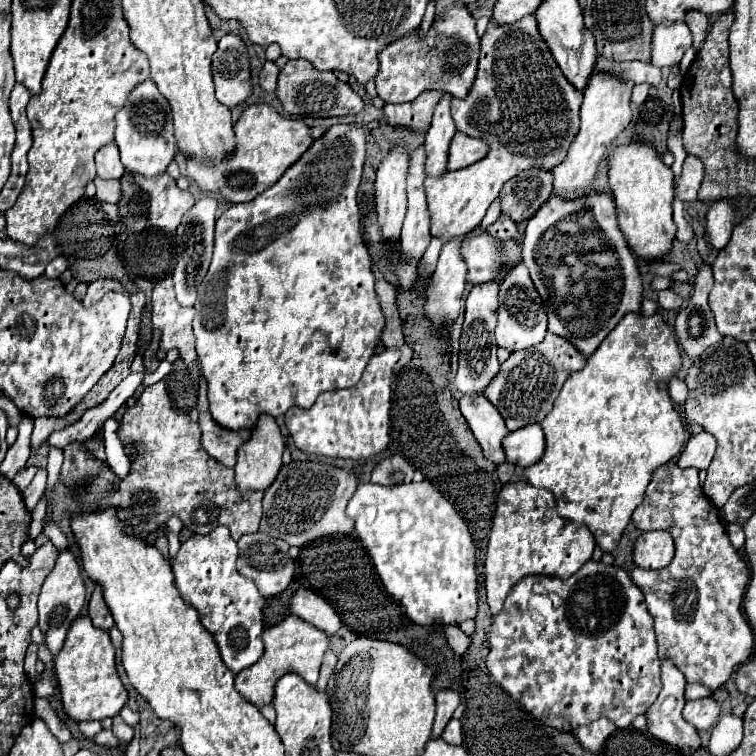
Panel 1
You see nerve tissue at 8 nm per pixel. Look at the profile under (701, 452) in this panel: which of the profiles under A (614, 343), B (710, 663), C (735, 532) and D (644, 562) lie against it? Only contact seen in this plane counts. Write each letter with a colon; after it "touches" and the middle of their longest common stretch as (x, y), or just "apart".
A: touches (683, 446)
B: touches (686, 467)
C: apart
D: apart

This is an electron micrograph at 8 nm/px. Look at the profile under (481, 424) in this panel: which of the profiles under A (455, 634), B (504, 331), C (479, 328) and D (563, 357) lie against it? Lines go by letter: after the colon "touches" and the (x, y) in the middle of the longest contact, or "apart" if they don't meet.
A: apart
B: apart
C: touches (473, 392)
D: touches (497, 410)

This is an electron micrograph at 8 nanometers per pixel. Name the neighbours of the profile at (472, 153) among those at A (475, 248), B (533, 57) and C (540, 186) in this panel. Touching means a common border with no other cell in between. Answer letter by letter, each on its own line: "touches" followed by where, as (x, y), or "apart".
A: apart
B: touches (479, 160)
C: apart

